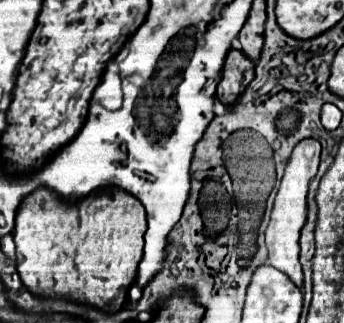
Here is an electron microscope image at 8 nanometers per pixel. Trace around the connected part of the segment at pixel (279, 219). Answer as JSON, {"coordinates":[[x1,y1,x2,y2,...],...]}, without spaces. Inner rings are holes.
{"coordinates":[[312,138,300,140,294,146,294,150,292,150,288,162,286,162,284,176,282,176,282,182,280,182,280,188,278,188,278,194,276,194,276,200,274,200,272,214,270,214,270,224,266,228,268,262,274,268,286,272,290,276,290,280,296,282,296,286,302,286,302,266,298,262,298,252,300,252,298,236,300,236,300,230,306,222,308,184,314,178,314,174,318,170,318,164,320,164,320,142,312,140]]}

